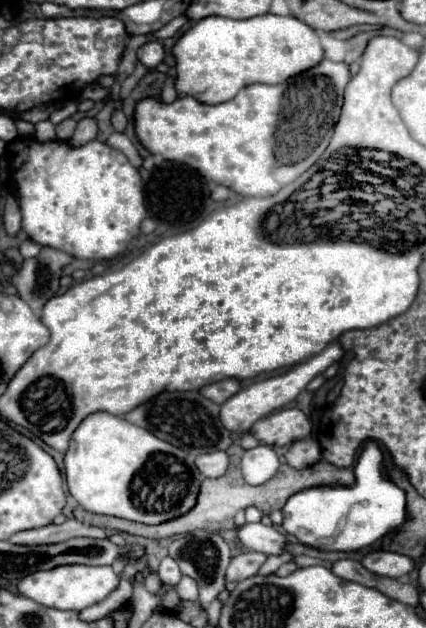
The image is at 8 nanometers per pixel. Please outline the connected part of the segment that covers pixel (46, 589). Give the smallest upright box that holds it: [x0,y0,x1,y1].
[18,565,118,611]

